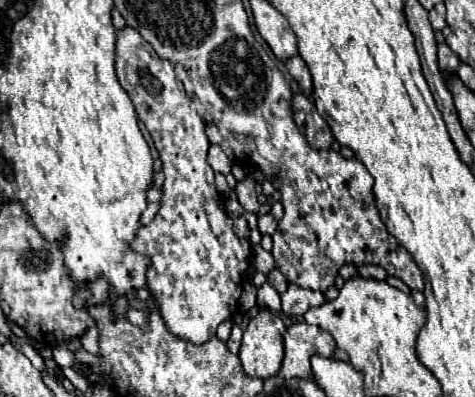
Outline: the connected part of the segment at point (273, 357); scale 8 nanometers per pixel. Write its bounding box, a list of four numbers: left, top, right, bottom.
[239,310,283,380]

